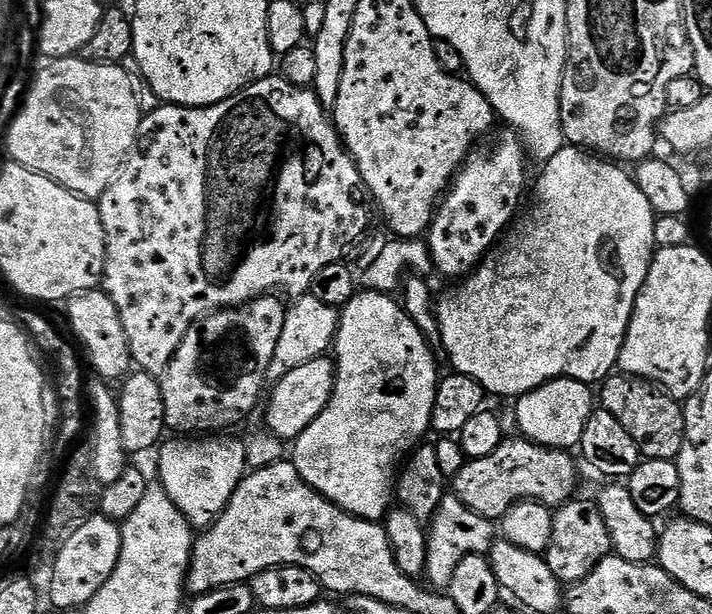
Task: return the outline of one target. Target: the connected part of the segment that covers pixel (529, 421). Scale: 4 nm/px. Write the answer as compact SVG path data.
M563 378L530 390L515 401L514 413L519 435L547 448L579 449L582 430L586 430L586 422L594 410L592 392L593 389L581 380Z

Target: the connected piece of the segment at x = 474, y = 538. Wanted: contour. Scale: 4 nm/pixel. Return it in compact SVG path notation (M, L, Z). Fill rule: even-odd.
M446 494L431 518L428 533L428 549L424 572L433 589L447 589L450 578L454 578L454 570L458 562L467 556L483 556L492 549L498 539L498 528L493 521L482 514L474 514L454 494Z

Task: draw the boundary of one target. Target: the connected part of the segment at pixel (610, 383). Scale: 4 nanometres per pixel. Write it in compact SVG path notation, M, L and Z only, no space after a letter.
M623 374L609 376L599 385L599 391L608 396L608 411L618 418L618 422L622 422L622 426L626 426L643 459L676 460L679 457L684 445L684 409L677 397L669 396L648 380Z

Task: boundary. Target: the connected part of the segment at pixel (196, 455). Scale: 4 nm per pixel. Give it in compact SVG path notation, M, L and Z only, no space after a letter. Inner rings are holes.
M171 438L159 445L159 487L182 510L193 529L203 530L215 522L226 510L234 490L240 484L242 471L242 444L224 438Z

